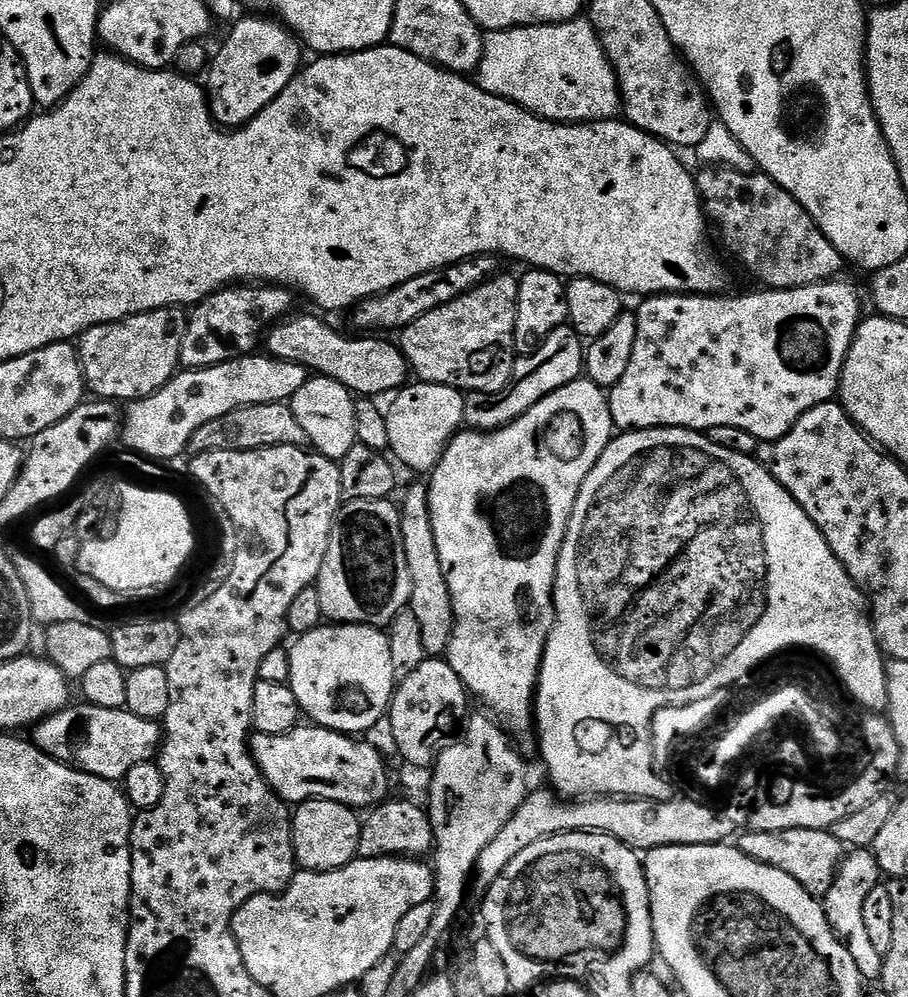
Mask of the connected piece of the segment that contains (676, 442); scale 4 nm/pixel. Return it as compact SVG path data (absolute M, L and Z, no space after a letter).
M638 428L621 431L619 435L612 439L606 446L602 458L598 458L594 470L590 470L586 482L582 482L582 490L578 494L578 502L574 502L574 510L572 511L572 517L568 520L568 529L564 535L564 545L560 551L558 566L556 567L556 581L554 582L554 594L552 595L552 605L556 607L556 620L552 623L552 629L544 647L544 657L540 663L540 678L536 682L536 698L534 701L534 733L536 732L537 738L540 739L540 756L544 759L544 768L548 771L549 778L552 779L553 785L551 784L551 787L561 797L595 798L607 796L609 798L627 798L632 792L638 794L662 794L662 790L649 778L646 770L646 726L654 718L655 712L662 707L682 707L684 704L692 704L700 699L710 698L712 694L723 688L731 689L739 672L748 672L753 665L756 665L756 659L759 656L766 655L766 650L771 650L774 646L779 647L780 643L786 643L787 645L815 645L815 648L823 649L840 666L840 673L843 673L845 678L848 695L855 703L857 700L858 703L868 708L866 710L887 709L888 670L886 657L880 651L876 641L876 635L872 629L870 609L868 601L864 599L864 593L850 578L850 574L842 566L842 562L838 562L838 558L830 550L826 538L822 538L818 526L814 526L814 522L810 522L806 510L802 510L802 506L798 506L798 502L794 502L794 498L790 493L772 477L771 471L765 465L763 468L758 461L759 459L750 456L734 454L734 450L722 450L722 446L714 443L705 433L694 432L691 428Z

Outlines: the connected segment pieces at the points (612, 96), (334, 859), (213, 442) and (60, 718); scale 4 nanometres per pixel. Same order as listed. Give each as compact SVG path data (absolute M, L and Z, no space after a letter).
M587 18L560 24L526 25L489 31L484 38L484 56L480 59L475 84L486 94L501 96L535 116L558 124L582 124L593 120L615 120L621 115L622 101L616 72L612 68L592 21Z
M307 800L291 813L290 819L296 863L303 871L329 872L357 859L362 820L353 809L329 800Z
M259 404L258 406L242 406L238 410L230 410L222 418L214 422L206 422L199 430L194 430L188 448L193 453L222 450L258 450L270 446L298 446L308 448L306 430L294 418L291 407L283 404Z
M87 702L79 703L73 703L60 712L50 714L45 720L35 725L31 729L31 743L50 758L63 764L69 764L71 768L77 768L79 772L113 782L123 781L124 775L134 766L138 766L138 762L152 760L157 755L162 739L162 728L157 721L138 718L138 714L129 712L127 708L106 710L102 706L94 706Z

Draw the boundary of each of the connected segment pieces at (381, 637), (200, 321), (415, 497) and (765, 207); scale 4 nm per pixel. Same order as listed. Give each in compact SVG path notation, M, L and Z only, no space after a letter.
M334 624L323 626L303 633L296 645L291 645L290 678L288 683L298 698L300 711L308 716L313 725L329 728L331 732L345 734L364 734L367 728L385 719L388 705L392 703L392 694L396 691L398 677L394 670L394 658L390 658L390 642L387 631L371 628L365 624Z
M229 286L220 289L213 296L207 296L191 309L184 326L184 337L180 343L180 368L191 370L193 368L209 368L232 359L234 350L240 354L253 351L256 343L261 343L266 329L275 324L277 320L284 319L293 311L293 293L287 288L279 286Z
M412 484L404 501L399 501L402 550L406 550L406 566L410 570L412 598L410 611L418 618L418 630L422 632L422 646L432 658L447 653L456 625L454 606L450 598L450 586L446 586L446 574L442 574L442 561L438 559L438 546L434 542L434 526L428 509L428 484Z
M704 166L695 173L696 185L700 201L704 203L704 214L720 231L724 244L761 280L768 290L781 288L805 288L811 284L823 284L829 279L828 256L837 255L836 248L822 234L820 227L810 218L810 214L796 201L785 188L778 186L763 172L757 170L750 174L742 174L733 168Z

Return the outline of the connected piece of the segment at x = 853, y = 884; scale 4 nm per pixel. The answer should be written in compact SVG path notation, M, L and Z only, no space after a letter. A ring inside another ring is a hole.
M852 850L840 861L830 890L822 897L824 913L830 922L833 934L846 946L850 958L854 958L854 966L858 966L865 981L879 981L884 971L883 955L870 942L870 933L866 931L866 921L862 915L866 894L870 894L870 890L874 890L874 886L881 883L881 880L882 873L874 853L870 850Z

